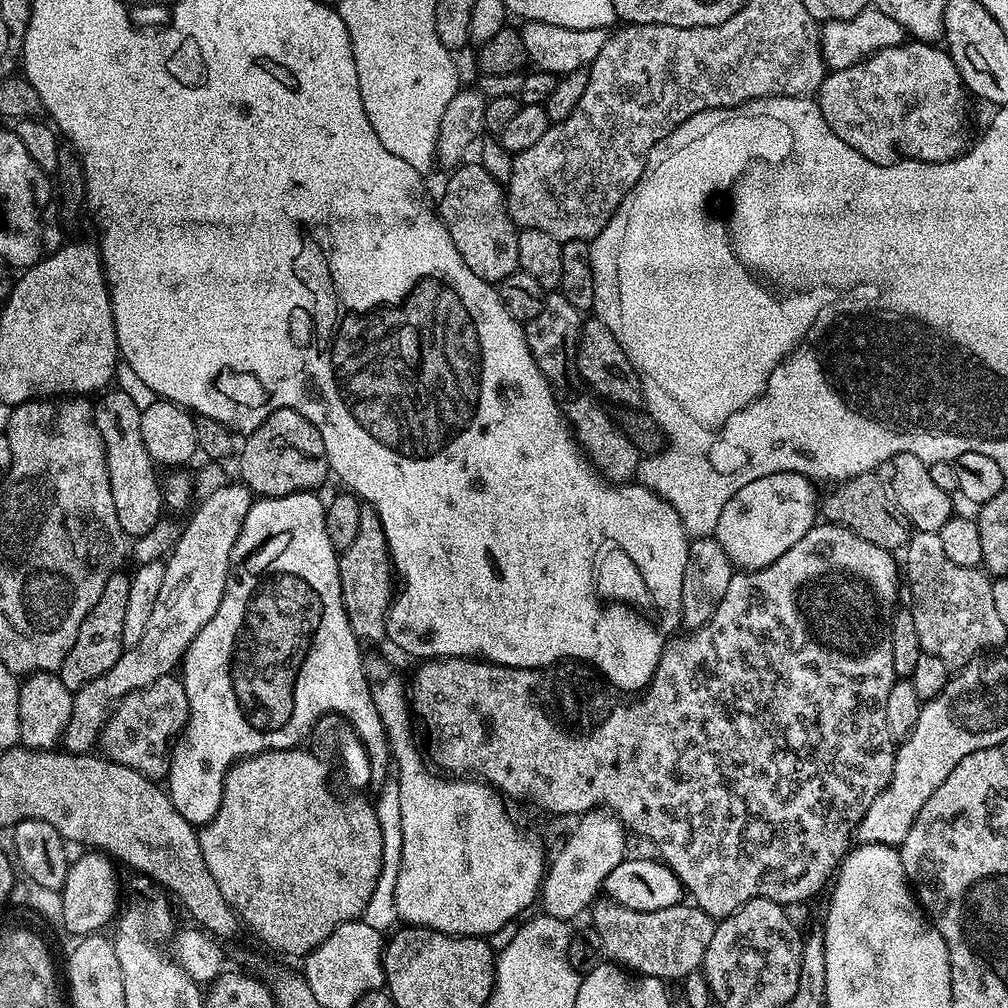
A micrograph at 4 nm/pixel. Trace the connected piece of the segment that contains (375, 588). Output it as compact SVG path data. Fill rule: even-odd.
M371 506L362 508L358 518L358 534L350 547L339 553L338 559L342 602L354 634L364 642L380 639L383 641L386 636L384 621L388 618L388 608L394 599L394 569L392 558L388 555L388 543L382 530L382 522Z

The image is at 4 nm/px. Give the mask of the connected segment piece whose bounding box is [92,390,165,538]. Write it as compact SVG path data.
M108 390L95 401L92 410L92 421L96 424L98 434L102 438L102 446L106 454L106 470L110 478L110 494L114 494L114 514L118 514L118 526L122 526L125 536L137 538L146 534L162 520L165 511L162 480L156 471L157 465L150 458L146 446L142 442L142 422L140 421L141 405L128 392L112 392Z

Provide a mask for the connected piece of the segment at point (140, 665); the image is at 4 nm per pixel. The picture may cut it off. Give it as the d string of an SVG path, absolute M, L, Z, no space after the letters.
M226 482L220 489L203 497L200 502L202 504L185 528L181 529L178 540L165 561L162 587L158 590L157 601L154 602L153 609L150 610L149 621L146 622L145 633L142 634L141 641L136 646L125 649L125 652L119 656L118 662L105 675L99 675L98 678L92 679L86 686L73 693L71 720L62 737L63 747L67 751L76 755L89 753L97 743L100 731L117 701L135 689L145 688L158 678L171 675L179 667L190 642L218 610L218 603L225 592L230 554L234 542L237 541L237 536L241 532L241 523L245 521L253 499L251 489L240 482L237 484Z

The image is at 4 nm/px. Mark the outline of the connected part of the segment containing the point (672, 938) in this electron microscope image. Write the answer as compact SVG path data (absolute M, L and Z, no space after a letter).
M600 898L591 909L591 927L602 938L605 957L641 976L657 976L665 982L680 982L704 963L706 946L716 924L701 908L681 902L666 910L630 910L613 900Z

